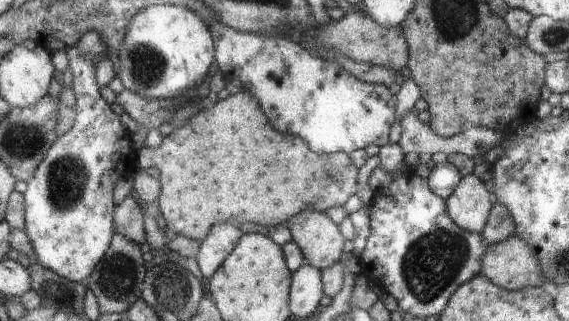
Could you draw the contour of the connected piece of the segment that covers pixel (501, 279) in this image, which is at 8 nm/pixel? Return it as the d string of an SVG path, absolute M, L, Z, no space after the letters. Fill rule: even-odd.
M511 236L506 240L489 245L481 262L480 275L507 291L522 290L529 286L543 287L546 282L541 277L540 264L537 263L531 248L517 236Z

